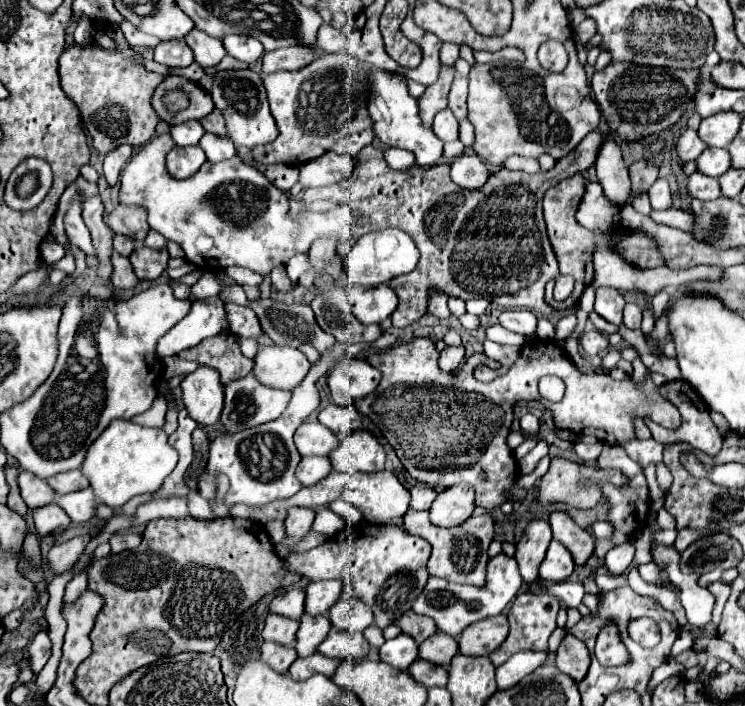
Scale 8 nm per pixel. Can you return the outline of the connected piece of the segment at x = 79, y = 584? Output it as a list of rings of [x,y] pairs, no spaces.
[[[87,565],[81,569],[81,573],[77,573],[77,575],[67,583],[63,603],[77,601],[77,597],[83,593],[83,589],[85,589],[85,587],[87,587]]]

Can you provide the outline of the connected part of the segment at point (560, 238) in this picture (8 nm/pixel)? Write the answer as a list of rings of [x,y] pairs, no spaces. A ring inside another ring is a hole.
[[[575,175],[567,181],[561,181],[559,185],[551,187],[547,193],[545,193],[545,199],[543,199],[543,213],[545,213],[545,223],[547,223],[547,233],[549,233],[549,239],[551,239],[551,245],[555,249],[555,255],[557,255],[557,261],[559,261],[559,271],[561,275],[571,275],[575,279],[575,287],[573,287],[573,293],[569,299],[565,301],[555,301],[553,299],[553,281],[547,283],[547,289],[545,289],[545,301],[555,307],[557,311],[565,311],[569,307],[573,307],[583,289],[587,287],[587,265],[589,265],[589,283],[593,281],[593,251],[595,251],[595,241],[593,241],[593,233],[583,229],[577,221],[575,221],[575,209],[579,207],[579,201],[583,197],[583,191],[585,191],[585,181],[581,175]]]

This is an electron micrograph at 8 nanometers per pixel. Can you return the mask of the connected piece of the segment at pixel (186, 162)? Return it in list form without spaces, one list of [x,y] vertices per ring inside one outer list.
[[[199,145],[193,147],[173,147],[167,155],[167,169],[177,179],[185,179],[195,175],[199,167],[207,161],[203,149]]]

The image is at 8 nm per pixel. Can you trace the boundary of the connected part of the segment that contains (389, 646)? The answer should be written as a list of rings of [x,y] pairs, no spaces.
[[[401,633],[395,639],[389,639],[379,649],[379,659],[393,665],[395,669],[407,669],[417,659],[417,643]]]

